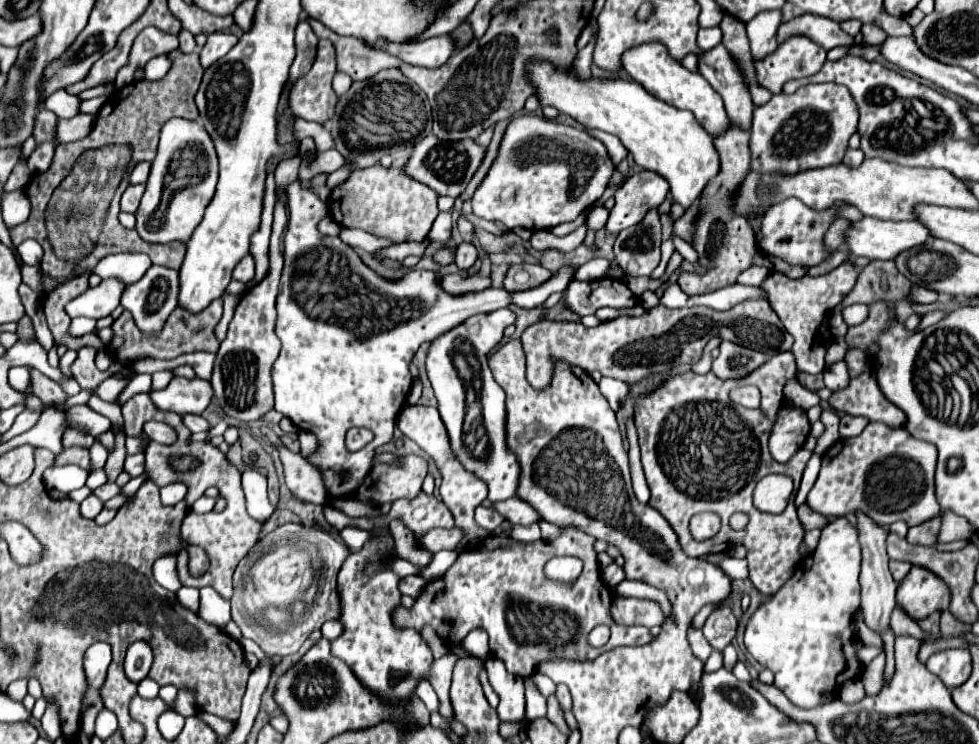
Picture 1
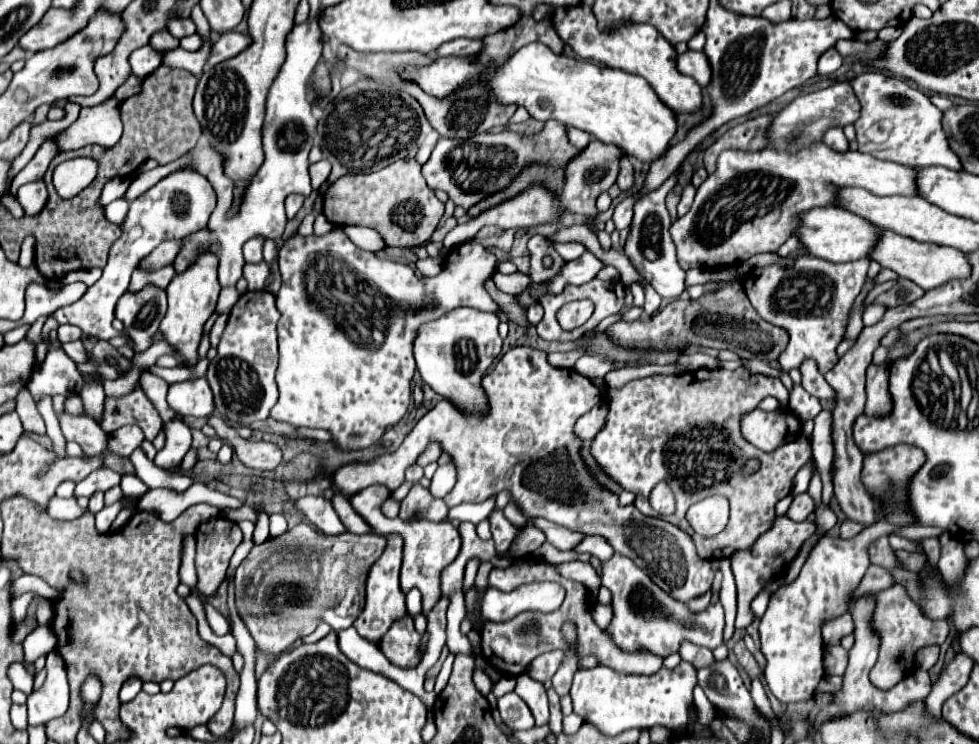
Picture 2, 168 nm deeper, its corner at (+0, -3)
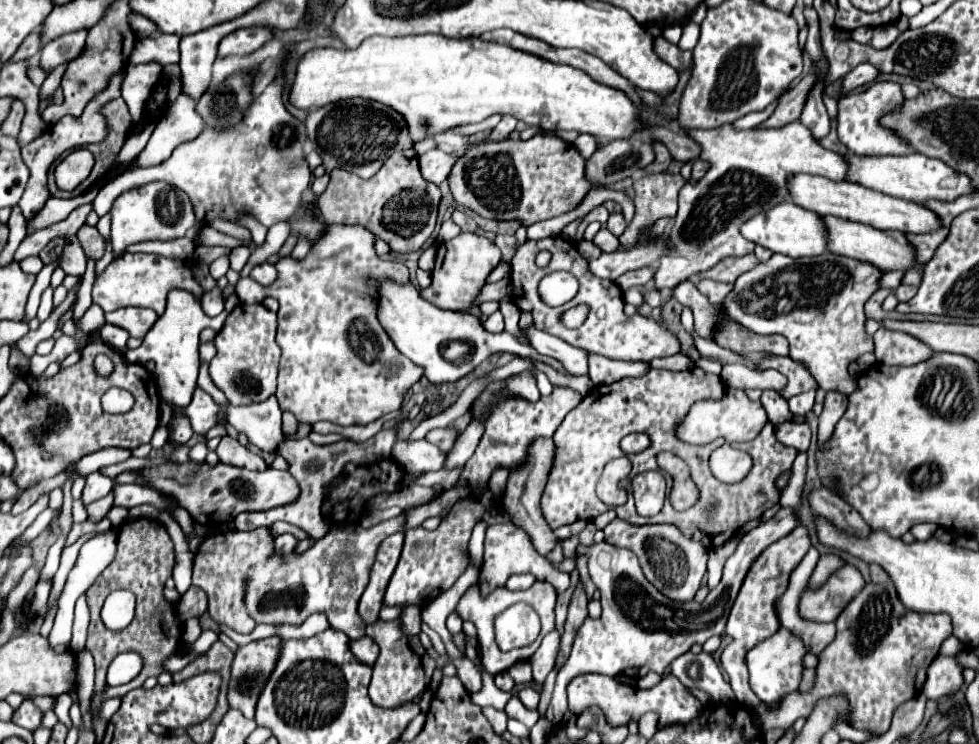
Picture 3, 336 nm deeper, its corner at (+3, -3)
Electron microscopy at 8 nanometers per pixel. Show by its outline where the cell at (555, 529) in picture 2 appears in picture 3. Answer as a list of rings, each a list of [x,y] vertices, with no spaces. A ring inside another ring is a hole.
[[[789,507],[779,509],[771,519],[763,521],[757,529],[745,533],[735,549],[735,553],[727,559],[723,569],[721,583],[707,595],[703,603],[695,601],[671,601],[661,595],[643,575],[639,561],[629,549],[621,549],[609,543],[597,543],[593,547],[579,545],[577,553],[589,557],[589,575],[597,589],[601,591],[603,615],[599,619],[587,617],[579,627],[571,655],[565,665],[557,673],[557,683],[553,689],[551,703],[547,707],[547,721],[559,725],[563,715],[567,713],[567,685],[573,677],[583,673],[601,673],[601,675],[621,675],[629,679],[645,677],[649,671],[663,677],[667,665],[679,655],[687,653],[691,645],[703,645],[709,637],[721,635],[725,631],[725,621],[729,617],[729,609],[735,603],[735,597],[741,589],[741,583],[751,569],[753,561],[775,541],[789,535],[797,527],[797,519]]]

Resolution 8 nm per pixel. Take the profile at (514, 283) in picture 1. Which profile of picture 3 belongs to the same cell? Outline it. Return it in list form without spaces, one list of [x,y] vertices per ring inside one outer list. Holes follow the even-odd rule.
[[[509,277],[497,281],[497,283],[489,283],[475,297],[473,305],[481,305],[485,301],[503,301],[503,299],[509,299],[509,289],[513,289],[513,285],[509,285]]]

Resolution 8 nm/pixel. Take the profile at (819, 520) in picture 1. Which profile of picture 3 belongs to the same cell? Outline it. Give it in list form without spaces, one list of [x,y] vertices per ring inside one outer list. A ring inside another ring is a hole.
[[[795,527],[789,535],[779,539],[777,543],[769,545],[761,553],[761,557],[757,557],[757,561],[753,563],[753,569],[749,569],[749,573],[743,581],[743,587],[737,595],[737,601],[735,601],[731,613],[729,613],[725,635],[731,637],[731,643],[721,653],[721,667],[729,675],[729,685],[733,687],[733,693],[735,693],[735,697],[741,705],[747,705],[747,707],[759,705],[759,701],[757,701],[755,693],[751,691],[749,684],[749,671],[747,665],[745,665],[745,655],[757,643],[765,641],[767,637],[771,637],[781,627],[775,603],[787,591],[789,577],[791,577],[793,569],[801,563],[801,559],[807,555],[809,547],[811,547],[811,541],[809,541],[805,527]]]

